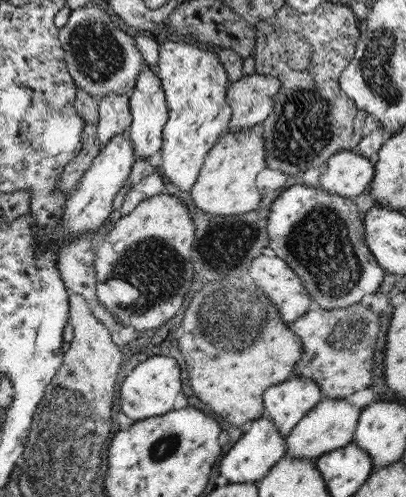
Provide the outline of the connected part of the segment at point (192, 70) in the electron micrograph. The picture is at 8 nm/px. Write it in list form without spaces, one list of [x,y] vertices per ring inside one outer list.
[[[163,38],[158,45],[157,74],[161,79],[161,88],[164,90],[168,117],[161,131],[162,162],[156,171],[160,173],[166,183],[170,183],[171,187],[175,187],[180,192],[189,191],[197,178],[208,150],[212,149],[215,141],[227,132],[232,113],[225,96],[229,81],[225,67],[217,56],[217,51],[198,43],[186,41],[186,39],[177,38]]]

